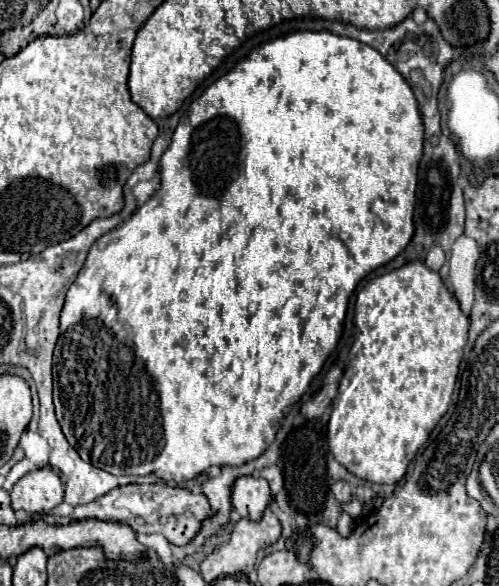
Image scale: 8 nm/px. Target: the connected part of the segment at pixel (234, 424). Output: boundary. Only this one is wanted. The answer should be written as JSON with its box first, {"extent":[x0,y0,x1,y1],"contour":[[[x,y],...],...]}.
{"extent":[54,31,424,481],"contour":[[[292,31],[288,35],[280,35],[272,41],[266,41],[258,47],[254,47],[246,59],[238,61],[232,71],[216,79],[212,85],[204,89],[204,93],[192,101],[188,109],[188,121],[178,125],[172,135],[170,147],[164,151],[160,159],[160,189],[122,225],[106,235],[102,235],[90,249],[88,259],[84,267],[80,269],[76,281],[70,285],[68,291],[68,303],[64,303],[62,317],[60,317],[60,335],[64,337],[64,351],[62,351],[62,363],[58,369],[58,385],[54,391],[54,407],[56,407],[56,417],[58,423],[68,439],[68,443],[78,451],[78,455],[84,461],[94,463],[96,467],[110,469],[110,473],[154,473],[156,477],[164,481],[188,481],[200,473],[204,473],[212,465],[242,465],[250,459],[256,459],[258,455],[264,453],[264,449],[274,441],[276,431],[280,429],[282,419],[288,415],[294,403],[302,397],[302,393],[308,389],[310,381],[318,371],[322,369],[326,357],[330,351],[336,347],[340,329],[346,317],[346,307],[348,307],[348,297],[352,295],[354,287],[360,283],[362,277],[366,277],[372,269],[392,261],[398,253],[404,251],[404,247],[410,243],[414,235],[414,203],[416,203],[416,185],[418,185],[418,163],[420,157],[424,155],[424,123],[422,123],[422,113],[418,107],[418,101],[410,89],[410,85],[404,81],[404,77],[390,65],[374,47],[368,47],[352,37],[340,37],[330,31]]]}

